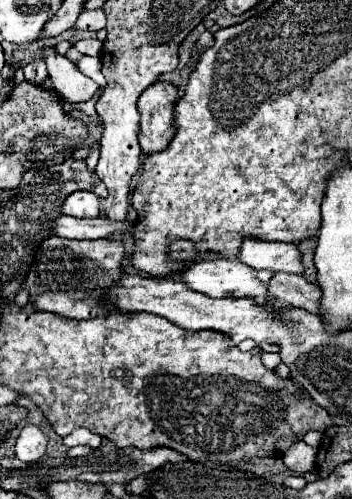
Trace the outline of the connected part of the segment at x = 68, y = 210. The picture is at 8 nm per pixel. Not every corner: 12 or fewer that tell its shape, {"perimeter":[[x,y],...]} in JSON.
{"perimeter":[[89,191],[65,199],[63,215],[99,217],[101,199]]}

